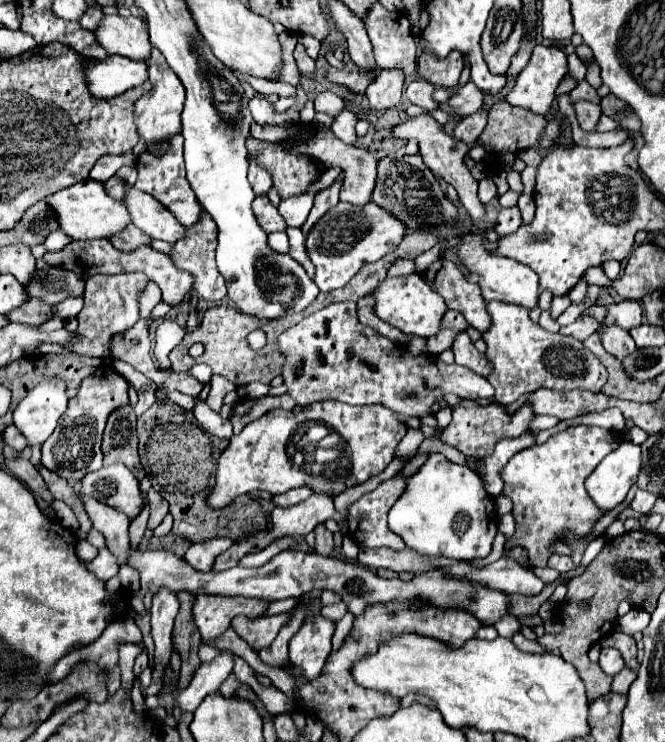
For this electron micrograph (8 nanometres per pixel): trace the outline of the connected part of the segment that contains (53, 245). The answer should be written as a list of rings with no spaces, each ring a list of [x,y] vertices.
[[[53,231],[47,239],[45,239],[45,247],[47,251],[61,251],[65,245],[73,243],[73,239],[69,239],[69,235],[65,235],[63,231]]]

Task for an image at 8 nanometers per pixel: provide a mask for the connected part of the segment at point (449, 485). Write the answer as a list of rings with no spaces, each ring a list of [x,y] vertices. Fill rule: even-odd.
[[[431,453],[427,463],[409,479],[407,491],[389,511],[389,527],[397,533],[409,549],[421,551],[423,555],[443,555],[451,559],[483,559],[491,553],[497,535],[497,513],[493,499],[485,493],[483,481],[467,465],[455,465],[439,453]]]

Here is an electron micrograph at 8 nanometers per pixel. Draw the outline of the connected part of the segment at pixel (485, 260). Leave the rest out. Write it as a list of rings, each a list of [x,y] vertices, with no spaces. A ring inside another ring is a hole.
[[[465,235],[463,241],[459,243],[459,259],[463,265],[479,275],[479,285],[483,291],[485,301],[503,301],[503,303],[513,303],[521,305],[527,311],[537,307],[539,301],[539,277],[525,267],[523,263],[507,257],[495,257],[491,251],[485,249],[483,245],[483,235]]]

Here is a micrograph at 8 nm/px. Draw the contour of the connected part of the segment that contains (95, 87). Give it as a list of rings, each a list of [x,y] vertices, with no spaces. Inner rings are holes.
[[[121,55],[105,59],[85,59],[85,79],[93,97],[111,99],[147,79],[147,63]]]

